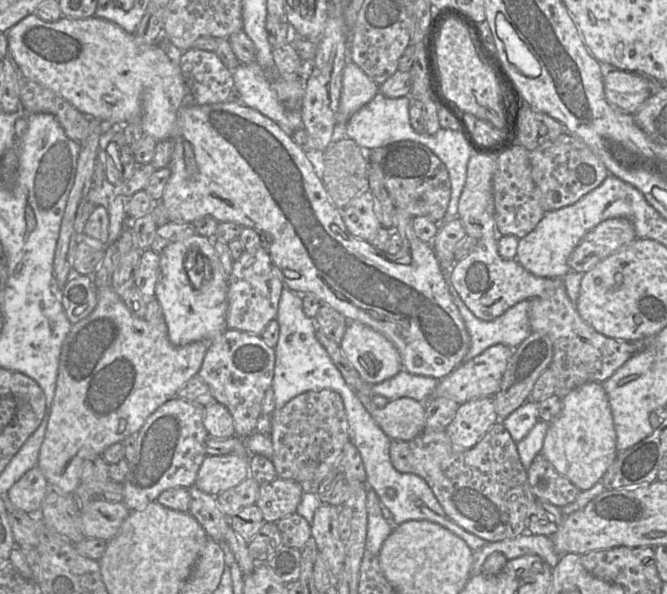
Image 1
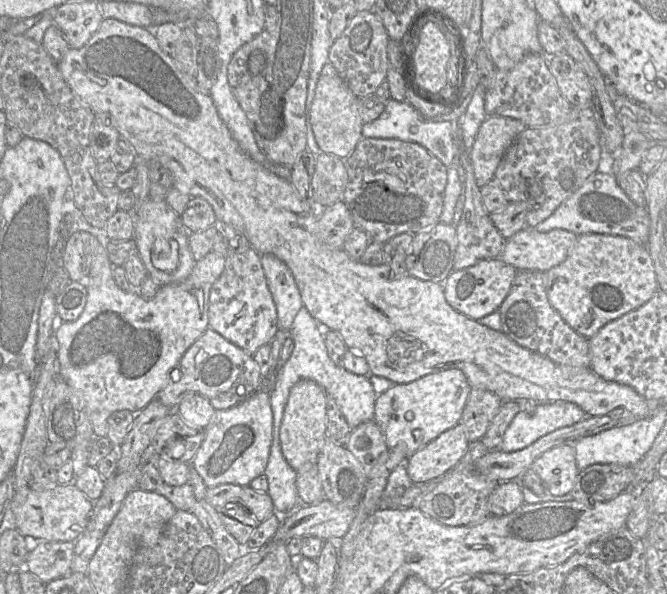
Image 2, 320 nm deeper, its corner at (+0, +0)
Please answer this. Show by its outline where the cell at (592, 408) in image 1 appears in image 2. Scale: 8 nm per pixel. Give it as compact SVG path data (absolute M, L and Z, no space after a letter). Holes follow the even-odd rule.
M567 443L544 452L530 469L542 479L550 494L568 494L575 486L579 473L574 445Z

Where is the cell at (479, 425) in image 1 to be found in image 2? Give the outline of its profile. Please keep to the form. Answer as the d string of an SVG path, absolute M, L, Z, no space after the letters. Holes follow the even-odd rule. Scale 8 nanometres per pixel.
M461 424L443 432L408 457L405 467L410 480L419 484L442 478L463 458L468 446Z

